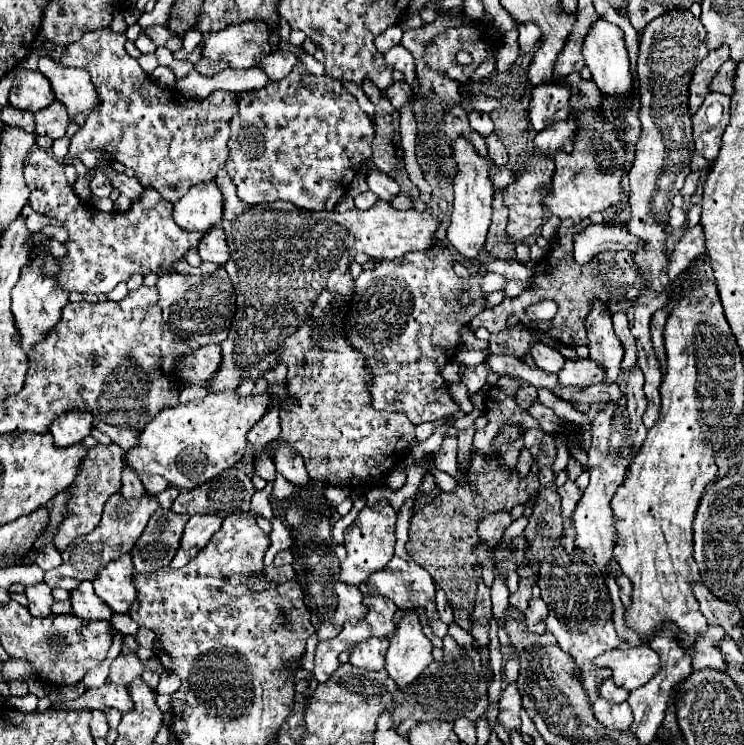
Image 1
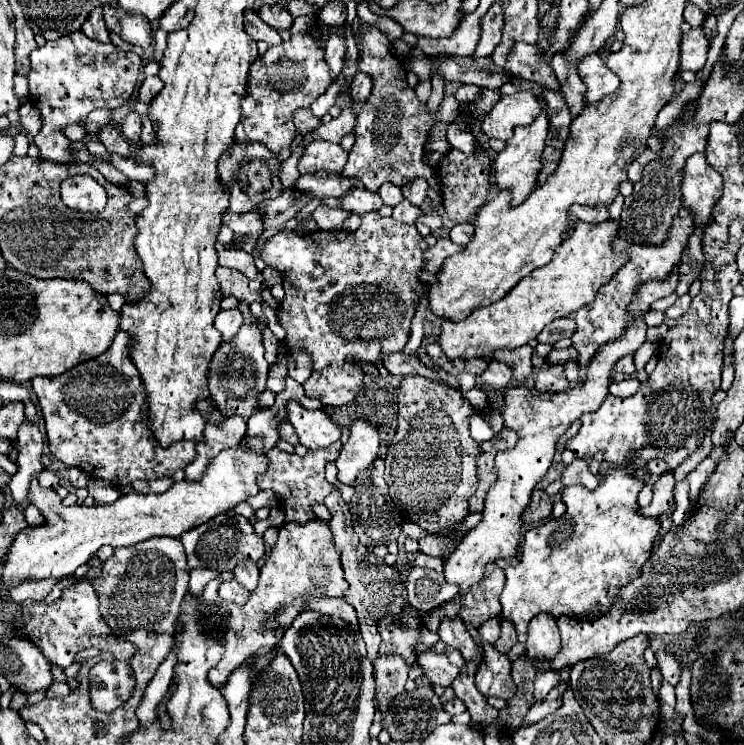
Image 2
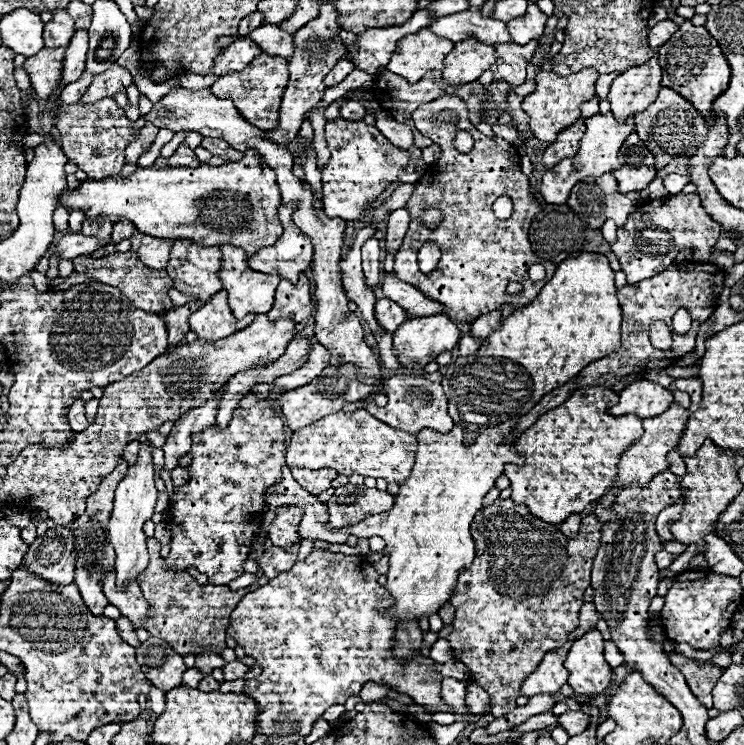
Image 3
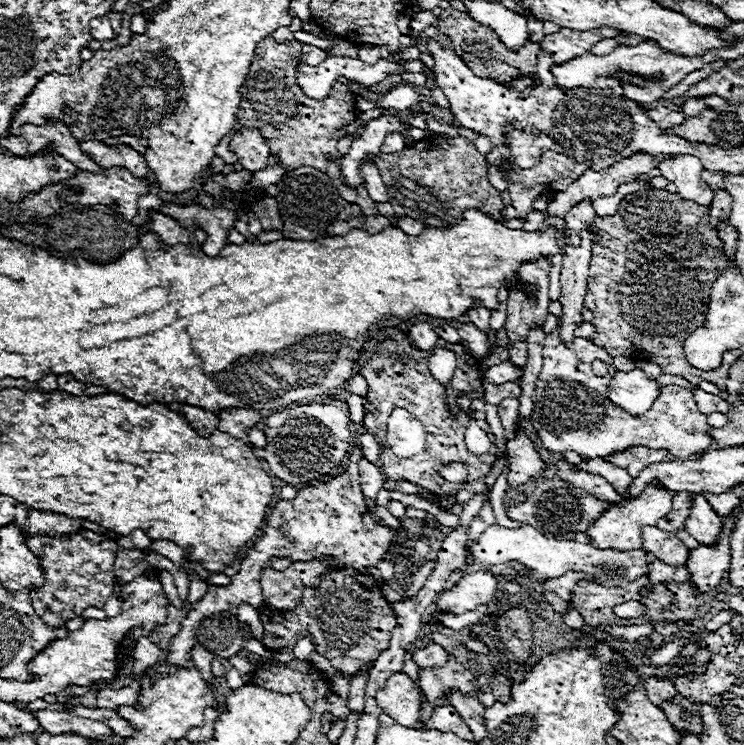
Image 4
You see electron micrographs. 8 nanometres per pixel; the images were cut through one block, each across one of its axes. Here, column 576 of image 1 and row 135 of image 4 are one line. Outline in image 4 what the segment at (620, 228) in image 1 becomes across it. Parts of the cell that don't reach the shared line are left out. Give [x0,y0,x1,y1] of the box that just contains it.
[228,128,270,172]

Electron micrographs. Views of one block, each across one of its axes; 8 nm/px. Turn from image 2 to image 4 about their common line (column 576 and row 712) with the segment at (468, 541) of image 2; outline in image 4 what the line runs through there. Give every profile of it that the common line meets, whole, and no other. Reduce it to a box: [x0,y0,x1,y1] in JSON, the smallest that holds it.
[374,672,420,728]

